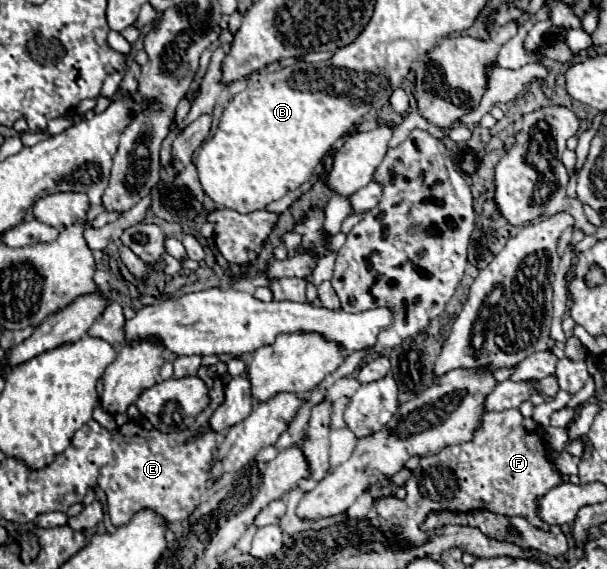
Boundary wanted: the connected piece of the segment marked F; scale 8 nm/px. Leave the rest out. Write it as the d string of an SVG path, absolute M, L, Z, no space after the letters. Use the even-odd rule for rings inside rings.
M519 410L485 412L481 422L469 442L447 446L433 456L423 456L405 484L407 496L403 500L397 496L375 498L367 514L369 526L387 534L393 542L411 544L409 548L429 540L429 534L421 532L421 524L437 510L491 510L503 516L523 516L531 526L541 528L543 522L537 520L537 496L563 484L563 476L553 470L547 458L541 426L531 418L523 418Z

